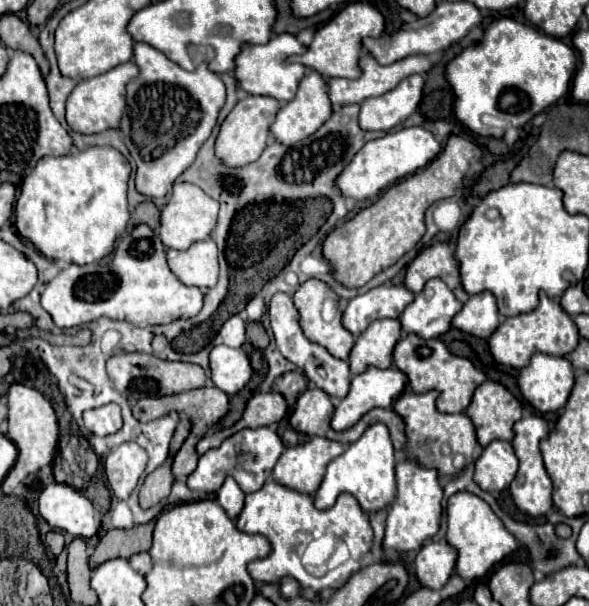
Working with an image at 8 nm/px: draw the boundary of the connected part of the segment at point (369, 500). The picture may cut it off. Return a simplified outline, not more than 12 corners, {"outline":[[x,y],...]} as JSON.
{"outline":[[384,423],[328,463],[318,509],[352,493],[366,513],[396,495],[394,447]]}

